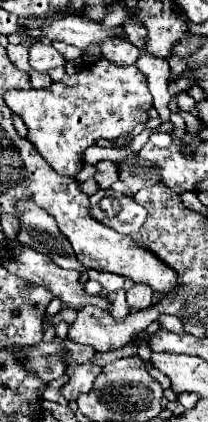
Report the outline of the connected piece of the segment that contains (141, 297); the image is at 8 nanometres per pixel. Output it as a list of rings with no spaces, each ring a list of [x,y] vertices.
[[[133,285],[127,291],[127,305],[131,311],[141,311],[147,309],[151,305],[151,295],[153,289],[149,285]]]

